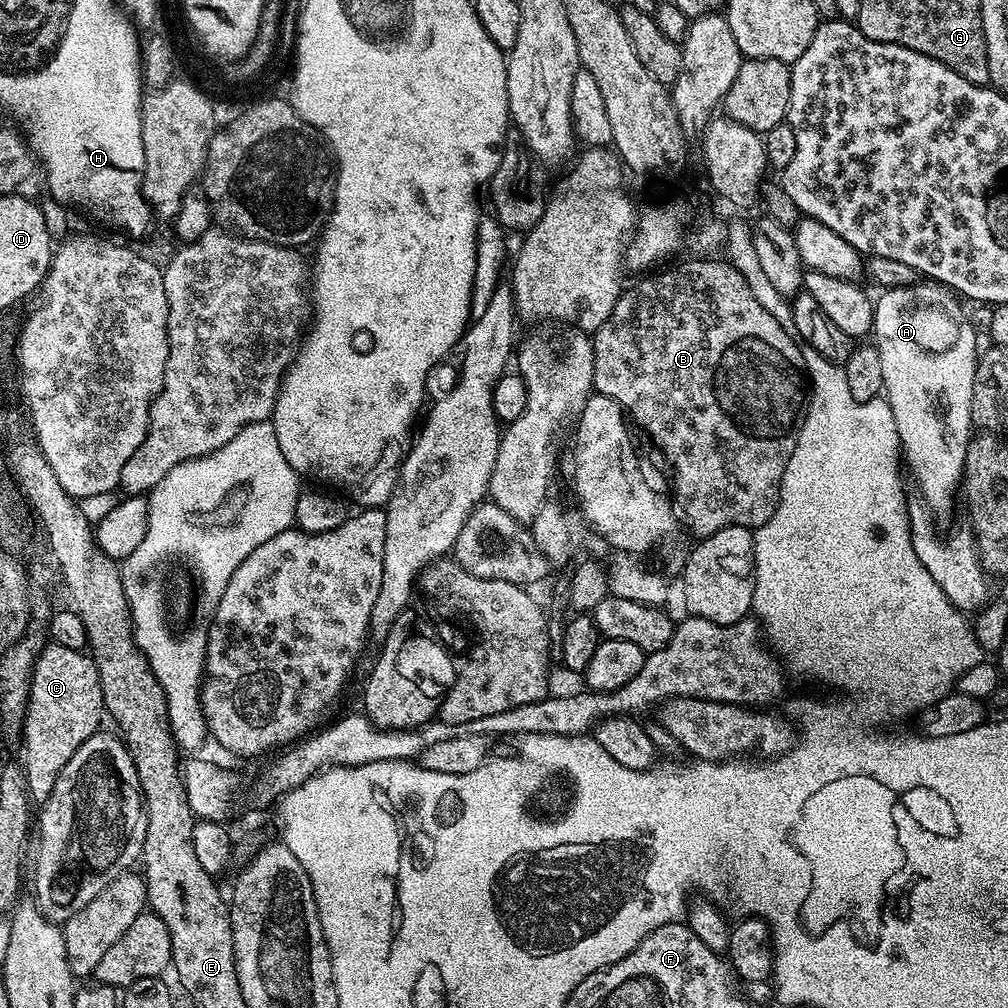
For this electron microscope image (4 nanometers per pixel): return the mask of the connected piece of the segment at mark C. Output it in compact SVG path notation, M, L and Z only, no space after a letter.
M51 642L45 643L36 657L32 679L28 682L28 709L24 715L22 733L22 769L29 797L43 798L52 793L62 766L74 758L82 742L101 731L100 719L105 719L105 716L100 672L91 655L66 650L66 646Z

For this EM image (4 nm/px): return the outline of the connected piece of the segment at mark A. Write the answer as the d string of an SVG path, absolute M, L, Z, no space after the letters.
M920 286L913 287L885 287L882 294L874 300L872 309L872 331L874 343L878 350L878 358L882 358L882 378L884 379L883 395L886 397L890 410L894 414L896 423L896 433L900 439L902 449L902 460L912 471L914 479L920 483L920 492L924 495L924 500L936 512L944 512L952 504L952 499L958 496L958 485L964 479L964 463L966 462L966 446L973 433L972 411L970 410L970 394L972 393L972 383L974 382L974 370L976 369L976 358L978 347L976 348L976 332L964 321L964 316L960 313L960 308L954 301L948 300L943 304L932 292L923 292Z

